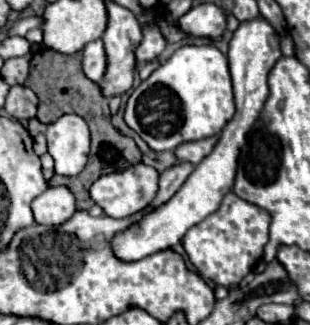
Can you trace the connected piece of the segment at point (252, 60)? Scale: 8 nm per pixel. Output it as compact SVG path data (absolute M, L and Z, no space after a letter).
M262 17L248 19L246 23L240 23L240 27L232 33L232 39L228 43L228 67L232 75L232 85L234 85L234 101L236 101L236 113L226 123L226 127L220 133L218 143L214 145L212 153L202 159L186 179L186 183L178 189L178 193L164 203L162 207L154 209L148 213L140 223L132 225L128 231L122 231L114 237L112 247L114 253L124 259L124 261L138 261L146 255L152 255L156 251L174 247L184 233L206 219L210 213L214 213L226 195L226 191L232 189L234 185L234 175L236 175L236 165L238 165L238 155L242 143L246 143L246 135L258 121L258 115L266 103L268 97L268 71L274 67L274 63L282 57L280 53L280 41L278 33L274 27Z

